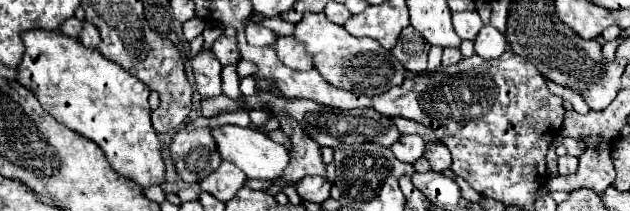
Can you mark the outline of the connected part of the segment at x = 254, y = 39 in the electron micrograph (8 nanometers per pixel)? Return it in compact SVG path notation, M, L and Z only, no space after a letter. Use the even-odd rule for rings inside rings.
M258 24L258 26L246 26L246 40L252 46L272 46L276 42L276 38L278 36L270 28L266 28L262 24Z

